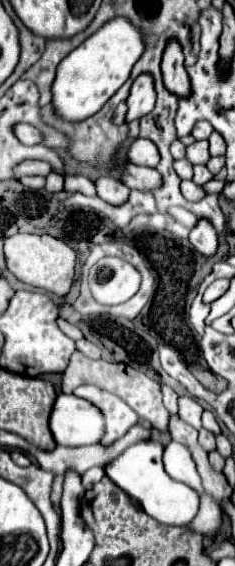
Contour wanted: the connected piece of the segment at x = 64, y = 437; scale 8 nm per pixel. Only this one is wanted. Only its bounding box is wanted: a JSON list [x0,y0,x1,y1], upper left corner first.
[49,393,103,445]

